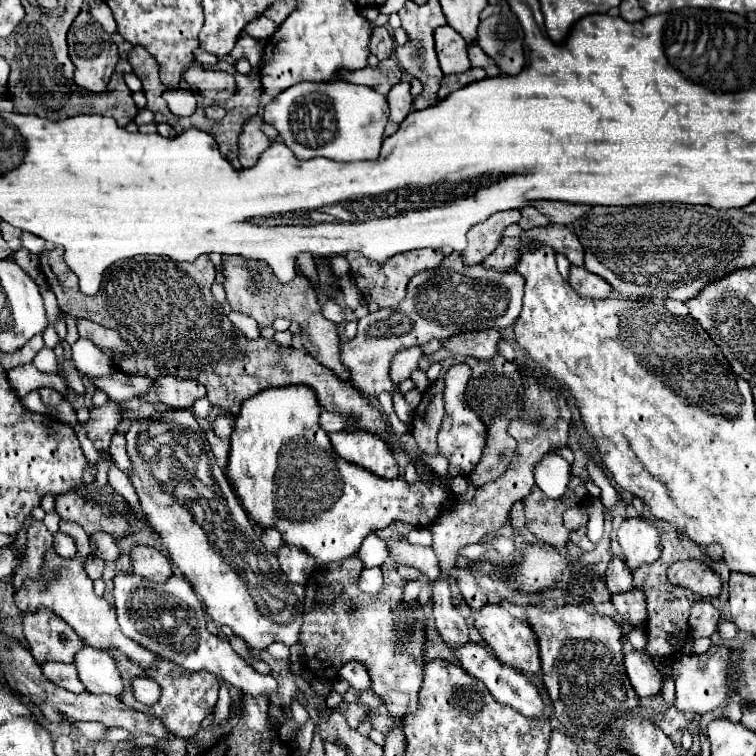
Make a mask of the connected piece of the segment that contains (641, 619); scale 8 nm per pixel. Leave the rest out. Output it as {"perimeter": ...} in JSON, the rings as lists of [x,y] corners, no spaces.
{"perimeter":[[[632,589],[628,593],[616,593],[612,595],[612,605],[616,607],[624,623],[632,627],[642,627],[646,623],[646,603],[642,591]]]}

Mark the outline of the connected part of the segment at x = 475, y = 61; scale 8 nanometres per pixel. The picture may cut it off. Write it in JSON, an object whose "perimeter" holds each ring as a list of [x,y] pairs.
{"perimeter":[[[470,43],[468,45],[468,57],[470,57],[470,63],[472,67],[480,67],[488,73],[488,77],[498,77],[500,71],[498,67],[492,63],[492,59],[488,59],[488,55],[476,45],[476,43]]]}

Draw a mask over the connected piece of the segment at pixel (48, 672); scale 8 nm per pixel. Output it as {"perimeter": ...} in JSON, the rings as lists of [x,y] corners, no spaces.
{"perimeter":[[[40,663],[42,673],[54,681],[56,685],[72,691],[72,693],[80,693],[84,691],[84,685],[80,683],[78,675],[76,675],[76,667],[74,665],[62,665],[62,663]]]}

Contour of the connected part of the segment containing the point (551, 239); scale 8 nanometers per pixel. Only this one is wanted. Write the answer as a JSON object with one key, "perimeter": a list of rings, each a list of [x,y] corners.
{"perimeter":[[[510,225],[504,231],[504,237],[528,237],[532,241],[550,245],[556,249],[556,253],[562,253],[572,265],[584,263],[584,249],[578,241],[578,237],[564,225],[546,225],[546,227],[534,227],[534,229],[520,229],[518,225]]]}

